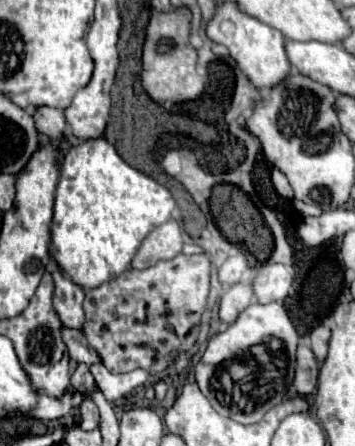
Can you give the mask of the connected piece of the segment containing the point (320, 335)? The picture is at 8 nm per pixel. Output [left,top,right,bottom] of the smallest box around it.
[309,324,331,360]

